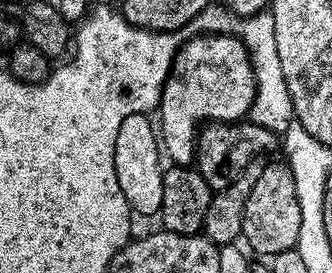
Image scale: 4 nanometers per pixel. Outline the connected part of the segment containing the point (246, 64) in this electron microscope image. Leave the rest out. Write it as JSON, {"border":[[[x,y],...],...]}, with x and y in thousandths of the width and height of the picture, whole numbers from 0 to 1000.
{"border":[[[590,125],[581,147],[545,158],[518,253],[482,348],[476,484],[488,502],[488,557],[521,604],[581,597],[590,491],[617,447],[684,440],[720,447],[756,414],[771,355],[771,275],[747,216],[747,176],[720,132],[696,125]]]}

